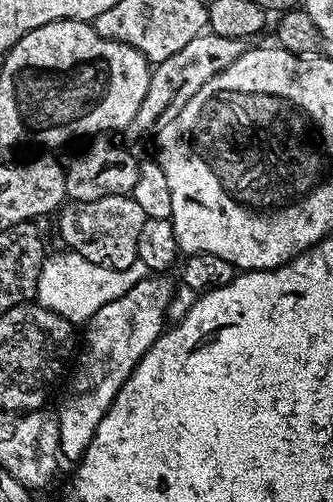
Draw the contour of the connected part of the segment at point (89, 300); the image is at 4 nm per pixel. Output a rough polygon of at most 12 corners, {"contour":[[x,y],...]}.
{"contour":[[80,253],[47,255],[36,300],[73,324],[149,277],[94,264]]}

